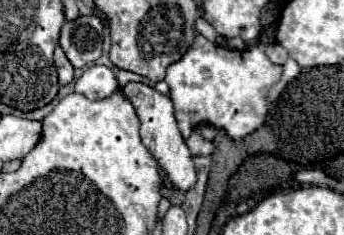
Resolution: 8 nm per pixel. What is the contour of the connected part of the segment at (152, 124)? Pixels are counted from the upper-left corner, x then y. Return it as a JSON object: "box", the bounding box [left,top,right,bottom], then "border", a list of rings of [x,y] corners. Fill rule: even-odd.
{"box":[123,82,197,192],"border":[[[129,82],[123,88],[123,92],[133,102],[135,112],[141,120],[141,140],[143,140],[145,148],[155,156],[159,166],[167,172],[167,178],[173,182],[173,186],[177,186],[183,192],[191,190],[197,182],[197,170],[195,170],[195,164],[193,164],[193,154],[191,154],[189,146],[185,144],[183,136],[181,136],[181,130],[177,126],[175,108],[173,108],[171,98],[165,96],[165,94],[159,94],[151,86],[145,86],[145,84],[139,84],[139,82]]]}

